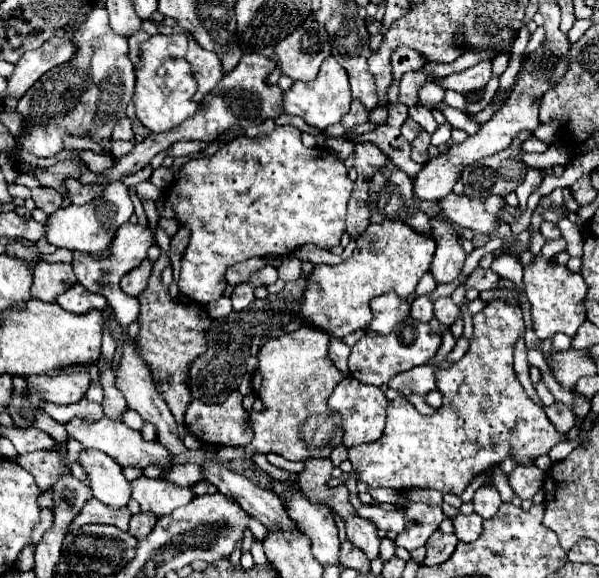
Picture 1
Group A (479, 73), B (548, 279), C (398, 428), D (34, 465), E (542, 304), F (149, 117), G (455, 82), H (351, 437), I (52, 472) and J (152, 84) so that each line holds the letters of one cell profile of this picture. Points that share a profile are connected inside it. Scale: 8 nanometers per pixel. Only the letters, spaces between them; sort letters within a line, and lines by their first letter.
A G
B E
C
D I
F J
H

